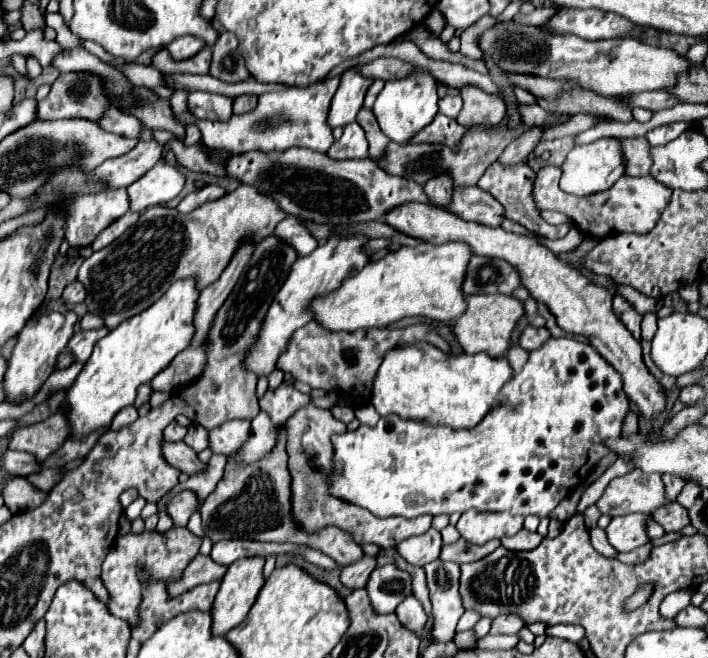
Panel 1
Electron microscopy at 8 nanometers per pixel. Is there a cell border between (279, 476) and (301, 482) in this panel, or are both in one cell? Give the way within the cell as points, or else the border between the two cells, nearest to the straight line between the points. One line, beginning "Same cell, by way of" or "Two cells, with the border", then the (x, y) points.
Two cells, with the border (290, 472), (292, 475), (291, 509), (294, 520), (299, 524), (299, 527), (306, 532), (315, 532), (328, 526), (335, 526)

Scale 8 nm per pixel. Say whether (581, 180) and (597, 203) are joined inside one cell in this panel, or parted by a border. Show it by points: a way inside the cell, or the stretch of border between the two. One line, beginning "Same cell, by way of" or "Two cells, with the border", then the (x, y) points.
Two cells, with the border (560, 167), (562, 171), (559, 181), (560, 188), (568, 194), (579, 197), (609, 191), (625, 175)

